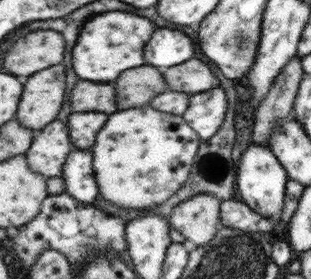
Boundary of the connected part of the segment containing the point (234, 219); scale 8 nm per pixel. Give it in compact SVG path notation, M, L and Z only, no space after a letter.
M227 199L220 201L221 224L219 228L231 227L242 231L271 233L274 220L259 214L243 201Z

